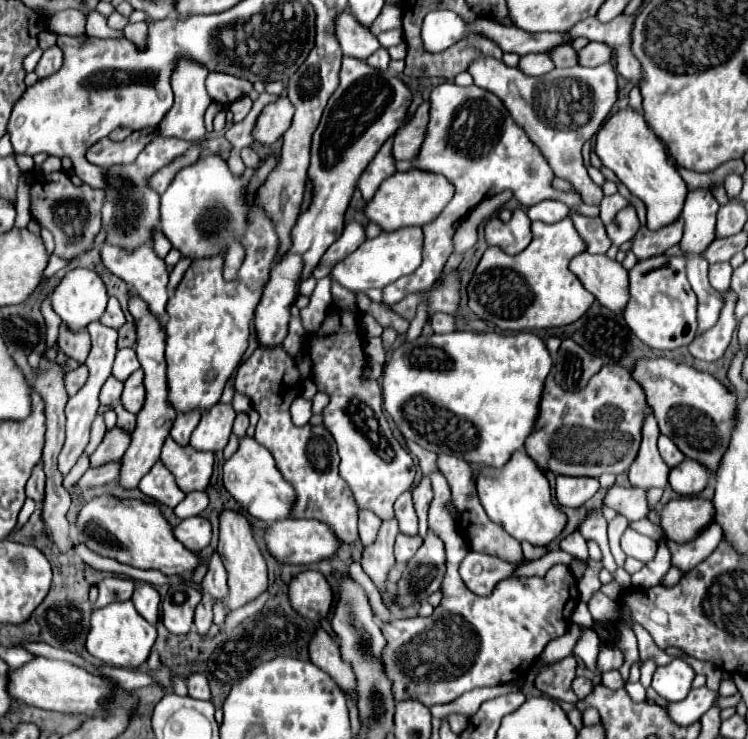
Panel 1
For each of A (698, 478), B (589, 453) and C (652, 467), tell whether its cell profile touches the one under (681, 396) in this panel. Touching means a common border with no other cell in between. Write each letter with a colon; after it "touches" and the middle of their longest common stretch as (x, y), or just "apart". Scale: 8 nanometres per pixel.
A: touches (700, 463)
B: touches (642, 391)
C: touches (656, 423)

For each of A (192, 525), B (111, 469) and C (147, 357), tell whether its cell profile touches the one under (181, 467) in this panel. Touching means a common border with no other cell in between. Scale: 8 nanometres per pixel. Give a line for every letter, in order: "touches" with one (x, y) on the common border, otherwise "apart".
A: apart
B: apart
C: touches (162, 446)

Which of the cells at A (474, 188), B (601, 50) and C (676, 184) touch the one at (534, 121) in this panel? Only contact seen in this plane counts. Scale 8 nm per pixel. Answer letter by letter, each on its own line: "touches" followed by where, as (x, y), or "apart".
A: touches (518, 125)
B: touches (594, 66)
C: touches (600, 128)

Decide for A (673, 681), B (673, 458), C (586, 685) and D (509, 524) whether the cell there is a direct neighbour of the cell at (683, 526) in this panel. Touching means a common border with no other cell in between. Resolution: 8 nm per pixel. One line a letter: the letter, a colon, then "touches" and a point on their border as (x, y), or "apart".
A: apart
B: apart
C: apart
D: apart

